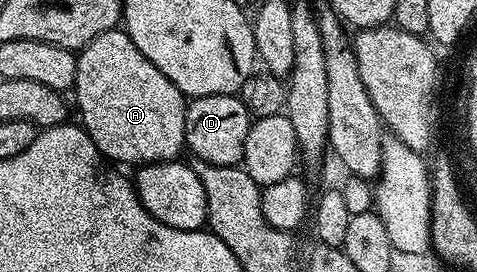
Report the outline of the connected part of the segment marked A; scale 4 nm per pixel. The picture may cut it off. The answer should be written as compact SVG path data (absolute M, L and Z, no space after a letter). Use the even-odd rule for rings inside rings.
M124 30L105 31L92 39L86 47L80 48L77 55L77 107L81 110L80 126L91 137L91 141L99 148L106 160L114 164L133 163L167 163L178 158L185 145L185 109L186 96L170 79L163 74L131 41Z

